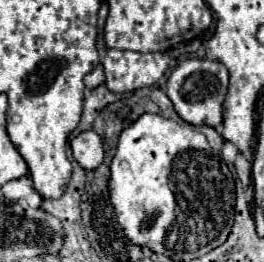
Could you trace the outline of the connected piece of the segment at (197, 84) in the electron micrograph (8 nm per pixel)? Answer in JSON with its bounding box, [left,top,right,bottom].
[166,59,228,127]

